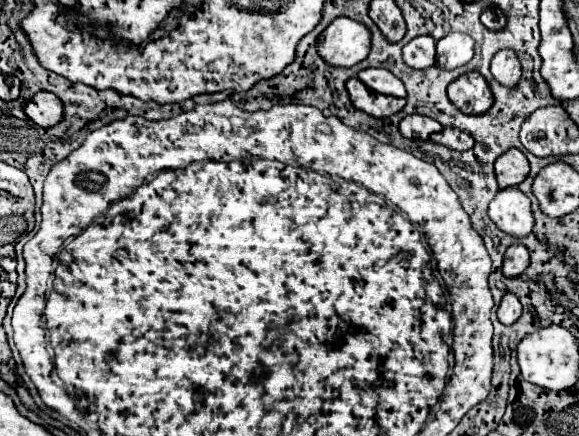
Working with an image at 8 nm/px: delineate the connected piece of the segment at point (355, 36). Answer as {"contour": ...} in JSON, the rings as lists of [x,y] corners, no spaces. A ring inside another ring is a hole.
{"contour":[[[347,16],[335,18],[317,38],[317,50],[331,66],[355,66],[371,50],[371,32],[365,24]]]}

